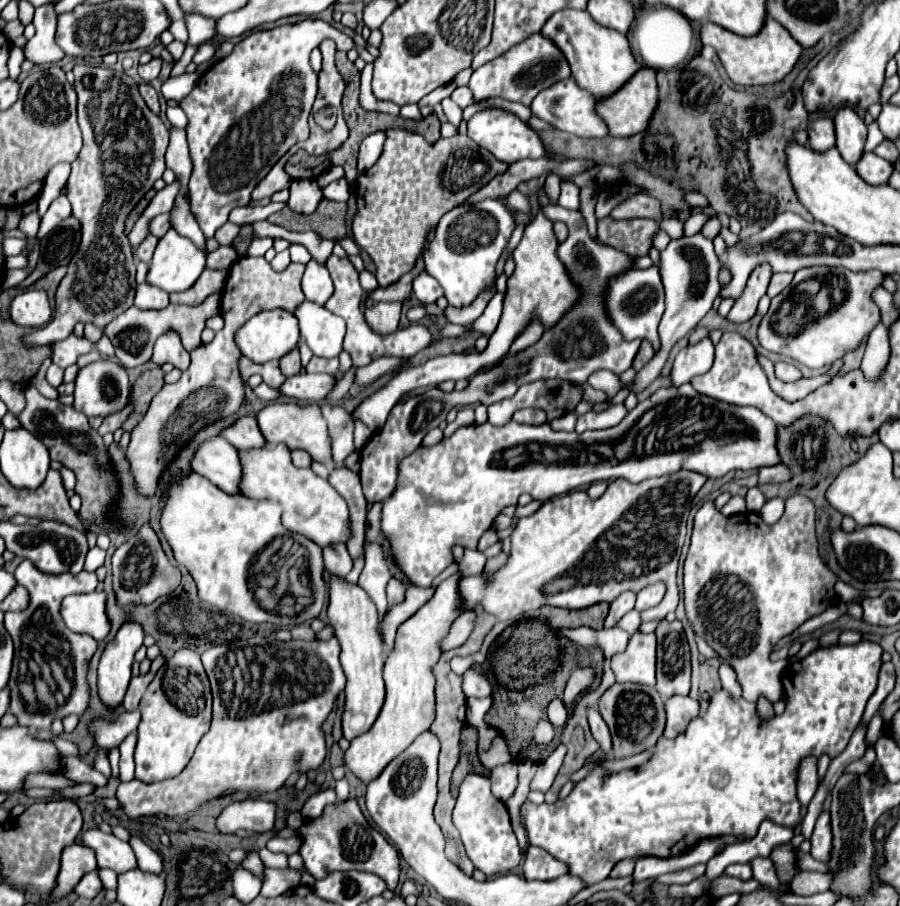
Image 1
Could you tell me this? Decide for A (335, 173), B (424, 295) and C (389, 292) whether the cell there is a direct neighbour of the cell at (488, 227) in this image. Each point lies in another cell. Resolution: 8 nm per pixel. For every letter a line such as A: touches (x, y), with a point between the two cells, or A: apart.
A: apart
B: touches (436, 280)
C: touches (423, 261)

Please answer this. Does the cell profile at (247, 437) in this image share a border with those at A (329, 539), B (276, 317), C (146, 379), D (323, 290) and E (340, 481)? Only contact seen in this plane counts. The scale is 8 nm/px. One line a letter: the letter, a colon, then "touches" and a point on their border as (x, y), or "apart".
A: touches (253, 448)
B: apart
C: apart
D: apart
E: apart

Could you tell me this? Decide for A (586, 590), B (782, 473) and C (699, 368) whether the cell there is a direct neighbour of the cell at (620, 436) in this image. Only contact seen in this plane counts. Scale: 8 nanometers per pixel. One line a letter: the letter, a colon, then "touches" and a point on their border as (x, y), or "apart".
A: touches (660, 476)
B: touches (767, 466)
C: touches (679, 387)

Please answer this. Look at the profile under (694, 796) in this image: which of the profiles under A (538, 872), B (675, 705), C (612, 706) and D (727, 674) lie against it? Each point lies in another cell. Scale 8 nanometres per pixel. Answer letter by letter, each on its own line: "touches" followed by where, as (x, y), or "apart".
A: touches (552, 856)
B: touches (683, 732)
C: touches (658, 741)
D: touches (730, 695)

